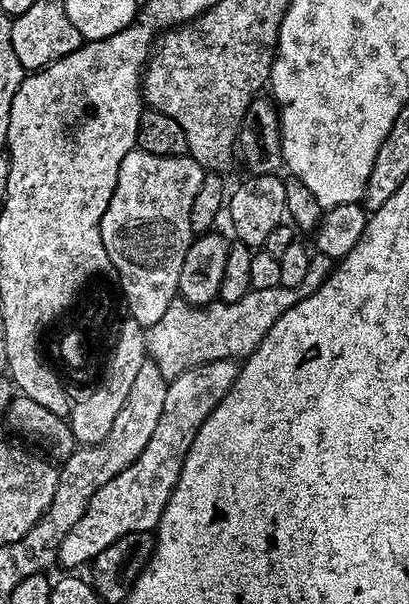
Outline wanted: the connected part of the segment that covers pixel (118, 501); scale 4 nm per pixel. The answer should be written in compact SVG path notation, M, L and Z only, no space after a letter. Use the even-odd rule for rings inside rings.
M234 359L213 361L192 367L169 382L164 411L156 422L152 439L148 439L148 447L144 447L144 451L140 451L136 460L120 471L116 479L108 479L108 483L92 495L76 525L58 544L57 564L63 565L63 570L77 570L77 565L89 566L104 547L112 547L112 543L124 535L157 530L160 515L164 515L164 507L180 479L192 439L196 439L208 415L212 415L224 395L228 395L232 383L236 383L239 368L239 362Z

